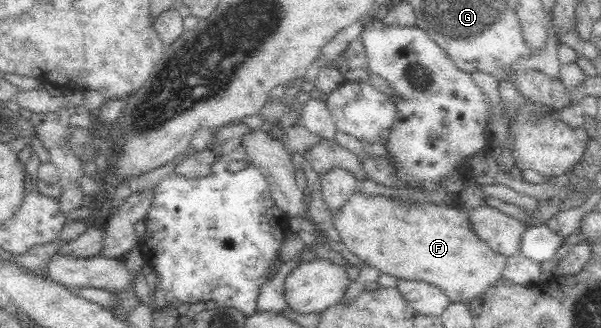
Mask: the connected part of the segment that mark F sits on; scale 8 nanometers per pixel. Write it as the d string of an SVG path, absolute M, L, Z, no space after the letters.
M356 191L349 196L345 205L333 217L334 227L345 247L367 265L399 279L416 279L442 289L452 303L468 304L491 287L497 287L503 279L503 270L508 257L493 251L470 224L468 210L463 205L438 206L430 202L403 206L397 198L381 194L367 195Z

